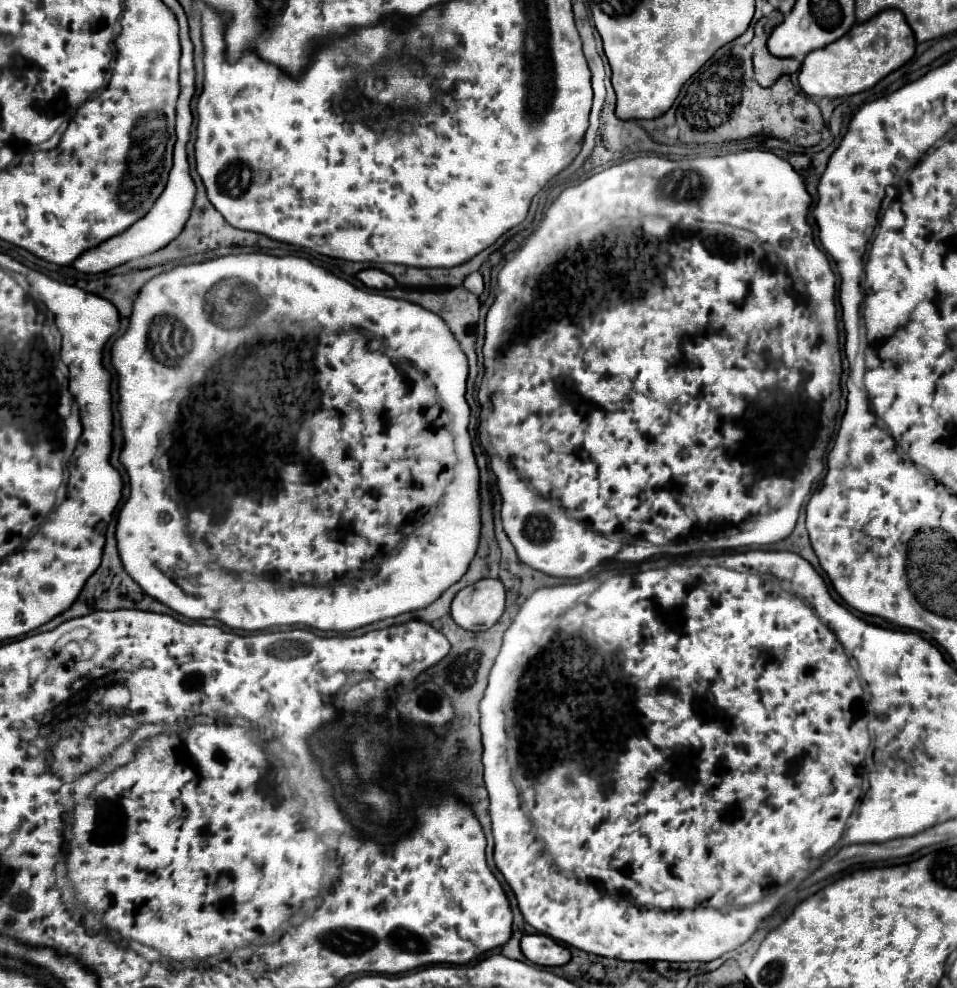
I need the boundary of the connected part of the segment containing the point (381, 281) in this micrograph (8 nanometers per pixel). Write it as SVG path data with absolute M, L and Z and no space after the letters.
M365 269L365 271L357 273L357 277L371 289L393 289L397 285L395 279L381 269Z

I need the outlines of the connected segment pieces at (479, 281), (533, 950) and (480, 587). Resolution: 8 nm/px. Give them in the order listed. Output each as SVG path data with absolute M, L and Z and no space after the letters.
M479 271L471 273L471 275L463 281L463 287L469 289L471 293L475 293L475 295L481 295L481 293L483 293L483 277L481 277L481 273L479 273Z
M525 935L521 939L521 951L531 963L543 967L563 965L571 959L569 949L547 935Z
M483 579L455 595L451 603L451 617L467 631L487 631L503 615L503 607L503 583L499 579Z

